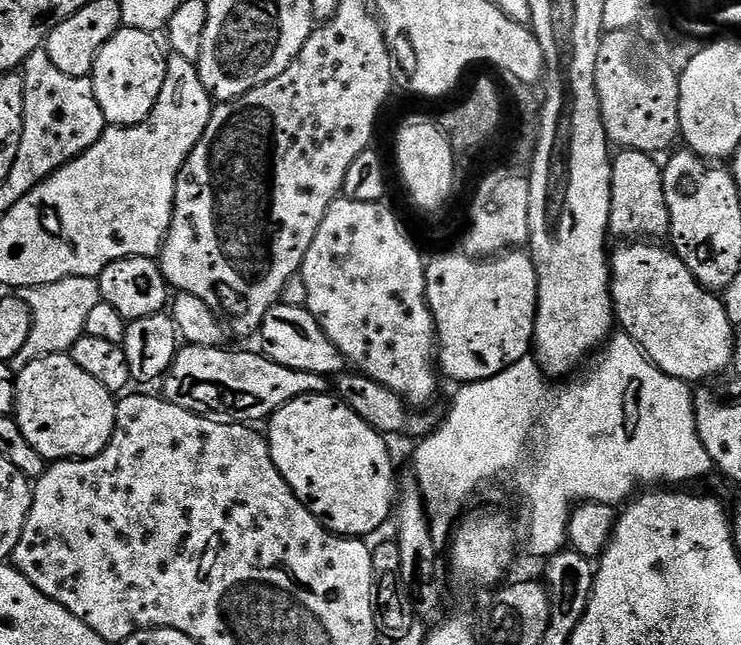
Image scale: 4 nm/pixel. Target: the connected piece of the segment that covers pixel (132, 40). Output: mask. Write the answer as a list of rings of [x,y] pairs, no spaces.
[[[121,27],[98,50],[98,58],[92,67],[93,98],[102,106],[102,114],[109,125],[132,128],[143,122],[154,110],[158,94],[162,94],[162,82],[166,82],[168,56],[151,32]]]

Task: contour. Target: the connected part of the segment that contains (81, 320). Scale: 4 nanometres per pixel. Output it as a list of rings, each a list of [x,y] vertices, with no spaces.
[[[68,276],[62,282],[26,288],[23,289],[22,298],[30,306],[32,325],[26,346],[22,346],[22,350],[18,350],[10,361],[17,370],[30,366],[30,362],[43,356],[71,353],[74,342],[78,342],[78,338],[86,333],[86,317],[94,311],[94,306],[102,303],[100,281],[90,276]]]

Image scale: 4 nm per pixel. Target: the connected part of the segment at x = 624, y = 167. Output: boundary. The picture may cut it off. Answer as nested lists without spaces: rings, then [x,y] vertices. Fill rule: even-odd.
[[[620,150],[615,153],[612,162],[612,197],[610,198],[610,222],[608,227],[613,237],[621,236],[621,241],[624,242],[636,242],[641,238],[647,238],[649,241],[656,242],[661,238],[659,236],[667,237],[670,232],[670,210],[666,206],[666,194],[664,193],[664,170],[663,167],[658,163],[656,165],[657,157],[647,152],[636,152],[629,150]]]

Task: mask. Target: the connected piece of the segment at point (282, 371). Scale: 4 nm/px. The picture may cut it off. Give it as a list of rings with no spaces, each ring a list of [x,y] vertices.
[[[189,344],[177,351],[168,375],[163,377],[163,399],[174,406],[182,406],[182,410],[190,410],[202,418],[210,418],[210,422],[223,424],[255,425],[255,420],[267,421],[282,406],[294,402],[303,396],[326,396],[330,392],[329,377],[319,376],[306,370],[294,370],[290,366],[282,366],[270,357],[256,352],[227,352],[227,347],[207,348]]]

